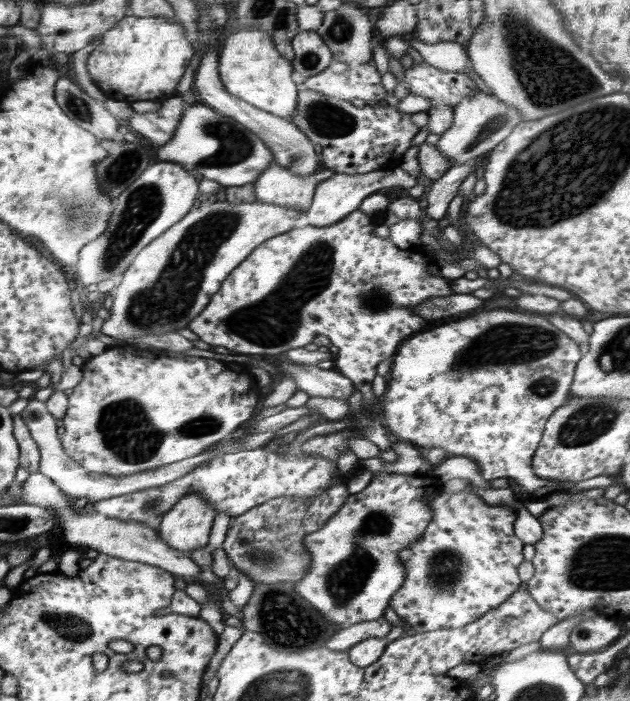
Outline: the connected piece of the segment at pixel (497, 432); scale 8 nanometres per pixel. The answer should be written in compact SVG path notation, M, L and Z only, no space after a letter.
M508 306L498 308L498 310L486 310L486 312L478 312L474 316L470 314L462 315L458 322L450 322L448 324L438 324L429 332L422 332L410 337L397 350L392 361L390 372L390 382L388 382L388 390L384 400L382 400L382 418L388 428L390 443L408 443L416 447L424 447L427 449L444 448L451 455L464 455L475 460L480 465L481 475L488 482L495 478L513 478L516 480L526 492L533 494L535 490L542 487L556 487L559 484L566 484L567 481L558 481L552 479L543 479L536 476L532 468L533 456L541 442L545 424L550 415L560 408L569 398L569 390L573 384L576 366L581 359L582 351L580 346L574 340L570 340L564 332L560 332L558 328L554 328L552 324L548 324L545 316L530 312L520 312L520 310L508 310Z

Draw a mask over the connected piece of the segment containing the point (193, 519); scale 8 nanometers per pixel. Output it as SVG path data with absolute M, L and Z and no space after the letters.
M188 493L162 515L159 536L168 546L186 554L205 547L217 513L198 493Z

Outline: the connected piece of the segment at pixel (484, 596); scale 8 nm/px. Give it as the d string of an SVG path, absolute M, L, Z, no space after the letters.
M441 489L432 495L430 504L433 517L423 535L399 554L406 567L406 582L389 602L396 614L412 625L410 631L416 633L466 626L524 587L518 569L524 561L525 544L514 534L513 527L517 509L508 505L489 505L468 490L451 493Z

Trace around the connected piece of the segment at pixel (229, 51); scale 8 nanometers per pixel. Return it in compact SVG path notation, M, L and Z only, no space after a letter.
M244 29L232 33L219 57L218 72L224 88L252 106L288 119L296 112L299 88L292 81L293 66L277 50L272 37L263 30Z

